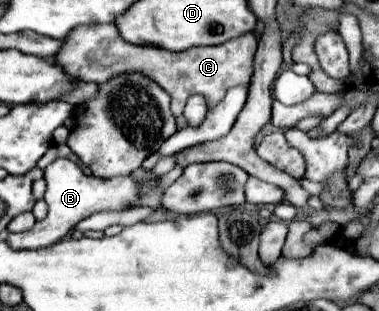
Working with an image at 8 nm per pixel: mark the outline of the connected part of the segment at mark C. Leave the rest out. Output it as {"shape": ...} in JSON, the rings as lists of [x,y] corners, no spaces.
{"shape":[[[114,23],[86,25],[70,31],[70,37],[62,41],[62,53],[52,57],[54,65],[62,65],[70,77],[82,77],[82,81],[104,83],[118,73],[142,73],[154,79],[166,93],[172,97],[172,113],[178,117],[184,111],[186,99],[194,93],[200,93],[208,99],[212,109],[230,87],[248,85],[254,71],[254,53],[256,53],[256,35],[244,33],[236,39],[230,39],[216,47],[190,47],[180,53],[172,53],[160,47],[138,47],[122,41]]]}

